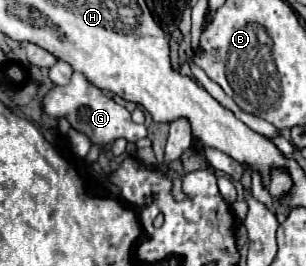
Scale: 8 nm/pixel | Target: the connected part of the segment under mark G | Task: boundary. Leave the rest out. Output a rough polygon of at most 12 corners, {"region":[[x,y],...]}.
{"region":[[81,73],[43,97],[95,145],[137,141],[145,125]]}

